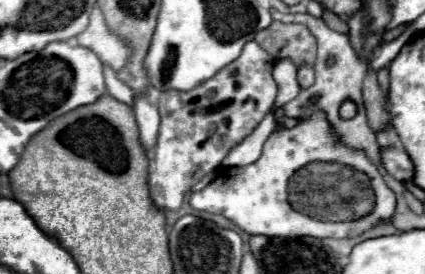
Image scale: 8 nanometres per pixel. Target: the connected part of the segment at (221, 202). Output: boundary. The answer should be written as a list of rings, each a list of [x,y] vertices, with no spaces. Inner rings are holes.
[[[315,110],[307,120],[293,128],[277,128],[263,146],[263,154],[257,162],[243,166],[243,168],[225,168],[217,174],[217,178],[199,192],[191,194],[191,206],[195,210],[223,214],[231,222],[235,222],[247,234],[263,234],[269,238],[299,238],[299,236],[313,236],[313,238],[355,238],[381,222],[389,222],[395,206],[397,196],[385,184],[379,168],[365,156],[363,150],[349,148],[333,126],[327,120],[325,110]],[[313,160],[323,162],[341,162],[355,170],[369,174],[371,186],[375,190],[375,210],[359,220],[353,222],[321,222],[313,220],[305,214],[295,212],[287,202],[287,182],[289,178]]]

